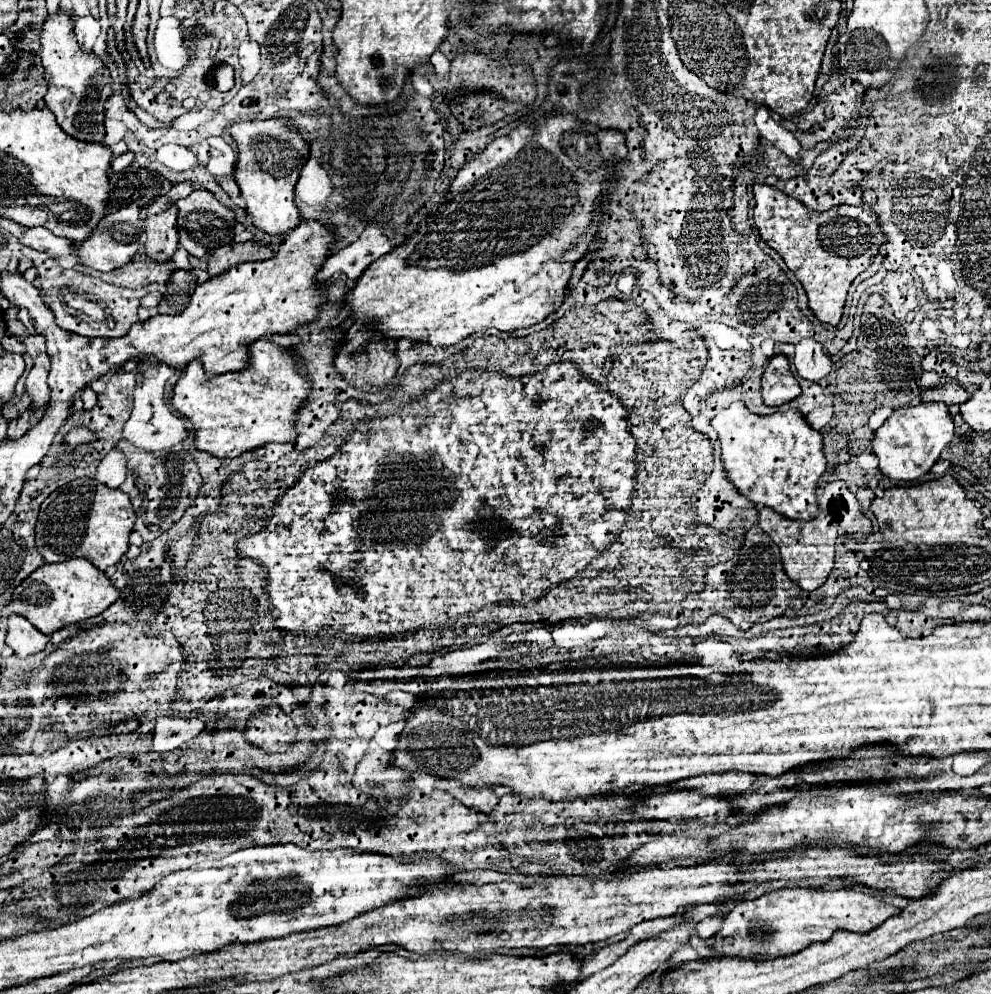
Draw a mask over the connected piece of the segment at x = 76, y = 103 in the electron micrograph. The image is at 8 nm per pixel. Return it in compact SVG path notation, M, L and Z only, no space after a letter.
M59 8L57 14L49 14L41 30L41 62L45 68L45 78L49 80L49 90L45 94L47 108L55 114L57 124L73 138L85 142L103 142L103 102L113 94L109 70L103 60L85 52L73 32L73 18L67 10Z

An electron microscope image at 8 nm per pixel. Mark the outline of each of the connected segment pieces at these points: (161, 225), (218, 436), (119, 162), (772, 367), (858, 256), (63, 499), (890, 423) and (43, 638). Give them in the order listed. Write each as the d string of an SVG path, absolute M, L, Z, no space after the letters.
M171 204L165 212L149 216L145 220L145 252L155 262L167 262L173 258L179 244L177 230L177 206Z
M257 340L251 344L251 366L243 372L227 372L223 376L215 376L211 380L205 378L203 366L199 360L191 362L187 370L181 374L179 382L173 388L173 406L187 416L195 426L195 446L199 450L209 452L217 458L237 458L247 450L255 450L269 442L293 442L295 432L295 416L301 404L307 400L311 392L311 380L299 374L299 358L291 354L291 348L283 348L271 340Z
M125 152L125 154L117 156L117 158L111 162L111 170L115 173L123 171L133 162L133 158L135 158L133 152Z
M773 356L769 360L767 370L763 372L763 402L767 406L781 406L791 402L801 394L799 382L789 370L789 362L785 356Z
M755 184L753 194L757 202L753 210L755 224L761 238L779 252L787 268L803 284L811 312L825 324L839 324L851 282L869 268L881 244L887 242L881 224L877 222L877 214L867 204L843 204L835 210L813 212L799 200L767 184Z
M77 478L51 492L41 504L35 528L37 550L45 562L63 562L67 558L83 556L99 570L107 570L127 552L133 524L135 512L125 492L107 488L91 478Z
M921 402L919 406L909 406L909 408L899 408L895 410L885 424L875 432L873 436L873 454L879 460L879 470L893 480L917 480L919 476L927 474L931 466L939 460L941 450L951 442L953 438L953 418L949 416L949 410L943 402Z
M19 614L9 616L9 634L7 634L7 644L15 650L19 658L27 658L31 654L37 654L45 650L49 642L49 636L39 632L27 618Z

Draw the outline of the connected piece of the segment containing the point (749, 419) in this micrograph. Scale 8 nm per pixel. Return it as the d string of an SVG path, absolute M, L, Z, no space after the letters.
M733 402L729 408L721 410L713 418L713 428L719 434L721 442L721 460L723 460L723 470L727 472L729 482L733 488L743 494L747 500L753 504L769 506L775 512L779 512L785 518L791 520L813 520L817 516L817 480L825 472L827 462L823 454L823 440L817 430L813 430L801 412L795 412L793 408L787 412L775 412L771 416L757 416L751 414L743 402Z

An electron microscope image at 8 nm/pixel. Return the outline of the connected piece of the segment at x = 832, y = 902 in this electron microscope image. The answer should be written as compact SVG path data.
M781 888L763 894L755 900L737 902L727 914L723 928L715 936L715 950L725 956L765 960L791 956L815 942L829 942L837 930L871 932L887 918L901 914L901 908L883 904L881 898L861 890L807 890L807 888Z

